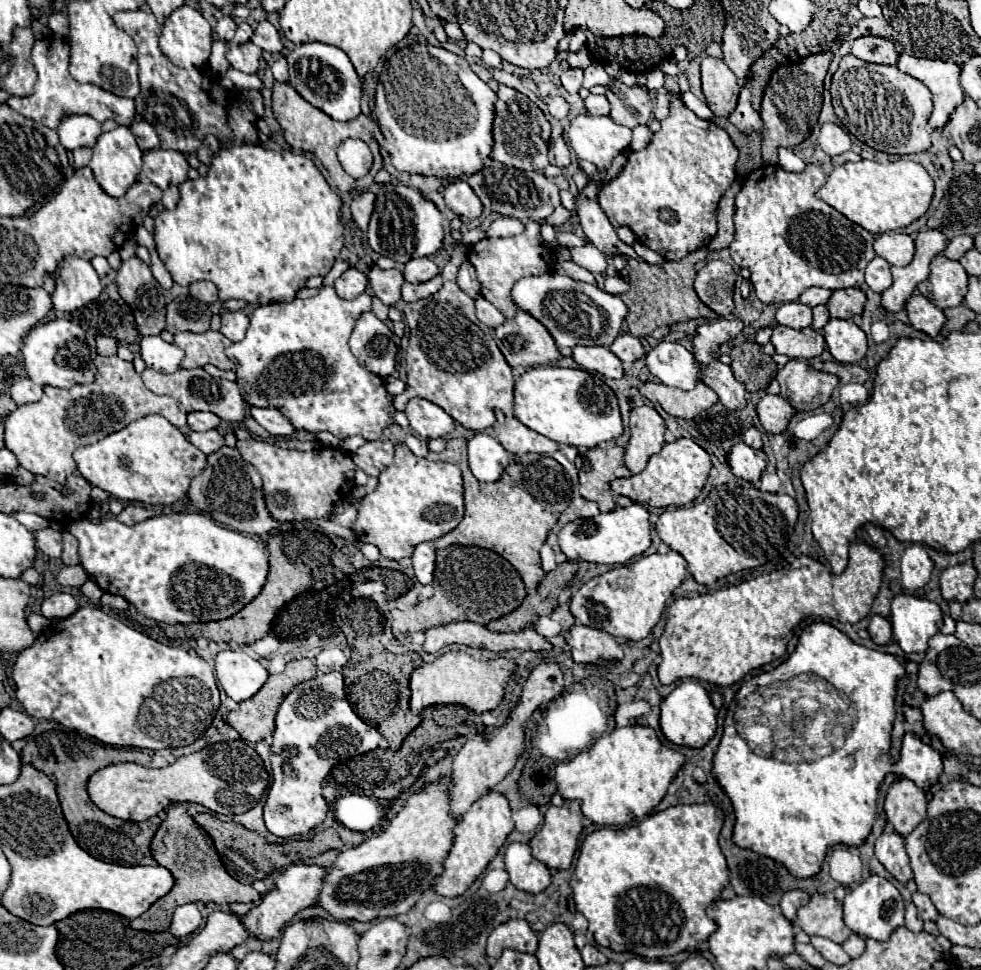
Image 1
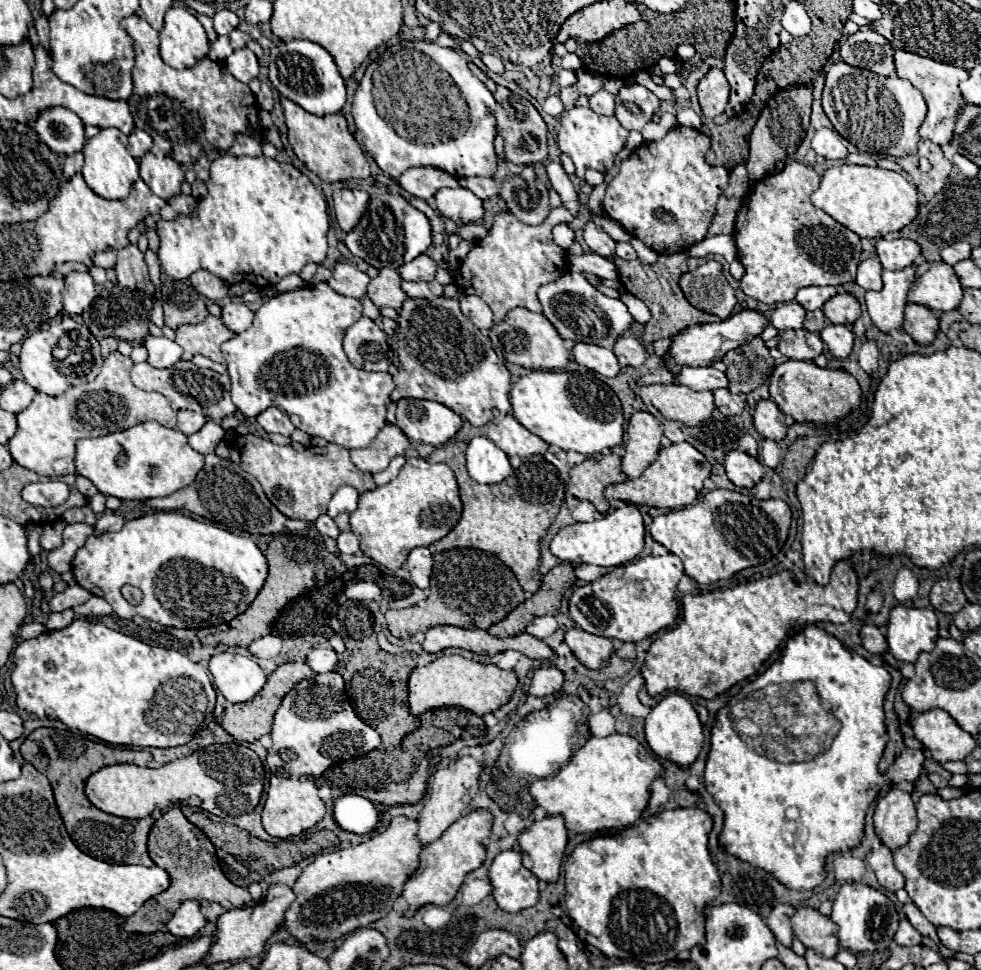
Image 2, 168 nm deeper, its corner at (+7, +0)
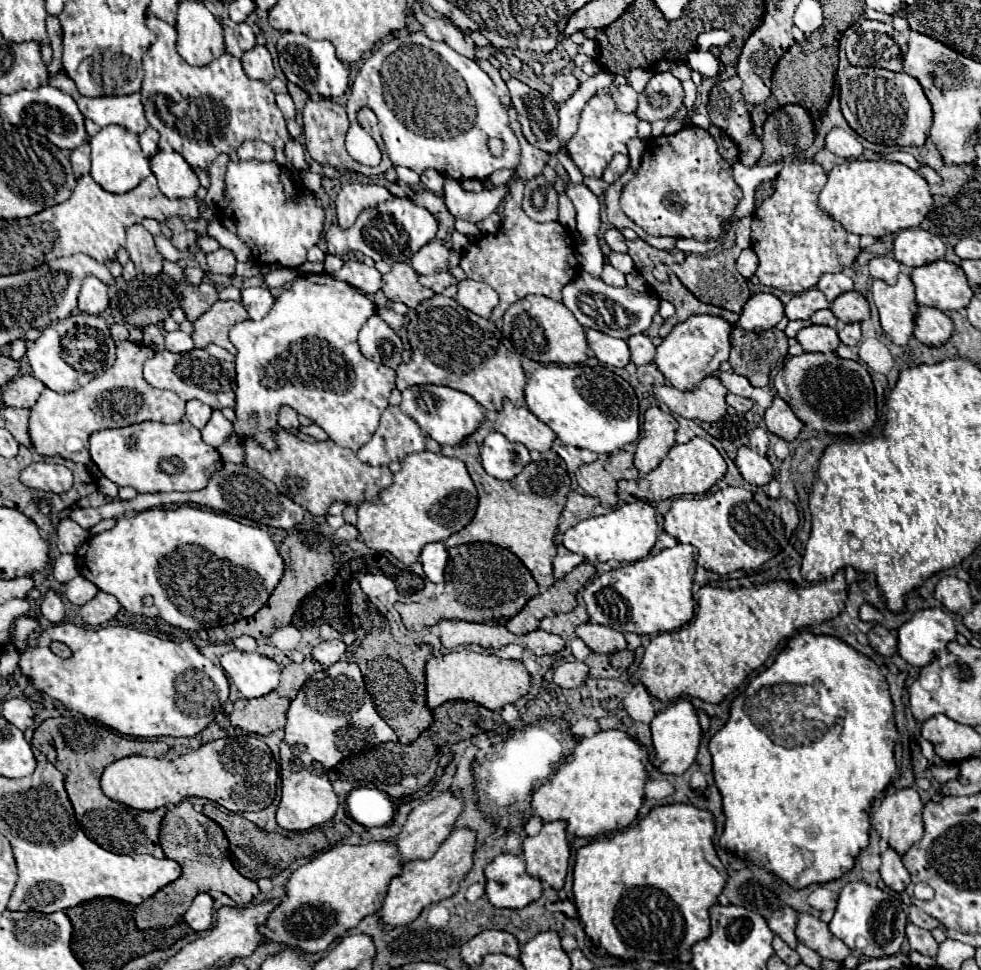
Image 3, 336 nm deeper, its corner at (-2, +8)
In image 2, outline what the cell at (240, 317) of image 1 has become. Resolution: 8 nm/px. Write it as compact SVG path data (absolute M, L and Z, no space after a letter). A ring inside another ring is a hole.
M230 302L230 304L222 306L222 322L234 334L240 334L246 328L250 328L252 318L254 318L254 314L244 302Z

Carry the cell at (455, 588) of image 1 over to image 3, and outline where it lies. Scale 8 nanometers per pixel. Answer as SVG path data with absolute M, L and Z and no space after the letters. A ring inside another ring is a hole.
M465 544L449 548L449 564L445 572L445 592L427 604L395 604L403 624L409 630L429 628L441 620L465 620L481 624L507 624L533 596L539 594L537 582L523 562L509 550L499 550L495 560L489 556L487 544Z

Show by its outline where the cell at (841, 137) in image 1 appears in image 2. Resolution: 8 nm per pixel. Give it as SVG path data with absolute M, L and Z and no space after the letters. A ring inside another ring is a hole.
M820 128L812 138L812 148L826 160L842 160L846 158L848 150L844 146L844 138L836 130Z

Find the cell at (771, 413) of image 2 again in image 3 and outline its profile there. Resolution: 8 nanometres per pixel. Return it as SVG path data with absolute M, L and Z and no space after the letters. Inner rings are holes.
M775 396L773 404L769 410L765 410L765 424L769 428L769 432L773 432L775 436L791 442L799 436L803 422L791 412L789 404L785 400L781 400L779 396Z

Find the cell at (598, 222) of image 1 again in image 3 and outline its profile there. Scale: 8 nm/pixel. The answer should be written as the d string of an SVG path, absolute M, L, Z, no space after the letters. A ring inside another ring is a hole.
M611 228L611 230L607 230L607 234L605 234L605 240L607 240L607 244L609 244L609 248L611 248L613 252L627 252L625 238L623 238L623 234L621 234L617 228Z

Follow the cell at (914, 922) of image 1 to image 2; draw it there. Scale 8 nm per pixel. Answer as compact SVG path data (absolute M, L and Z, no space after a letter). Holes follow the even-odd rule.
M906 918L900 920L898 932L896 932L896 936L894 936L894 942L896 942L898 946L916 946L916 944L920 944L920 940L922 940L920 932L918 932Z

